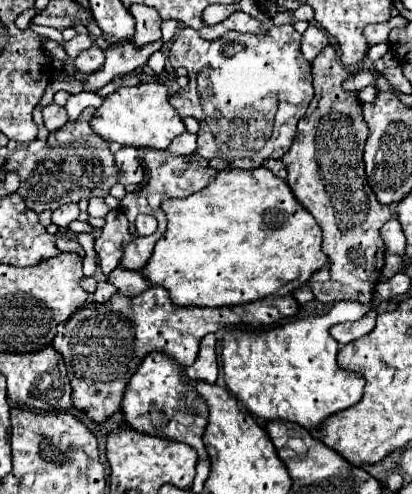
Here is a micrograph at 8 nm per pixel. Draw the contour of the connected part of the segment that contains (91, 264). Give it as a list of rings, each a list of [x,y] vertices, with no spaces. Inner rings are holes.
[[[89,236],[87,254],[83,258],[83,272],[85,272],[85,276],[93,276],[95,270],[97,270],[97,256],[95,256],[95,250],[93,250],[93,238]]]

